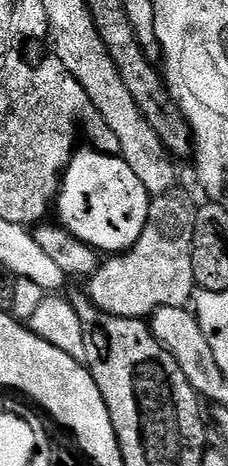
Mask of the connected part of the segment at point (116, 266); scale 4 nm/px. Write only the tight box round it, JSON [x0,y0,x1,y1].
[87,195,197,320]

